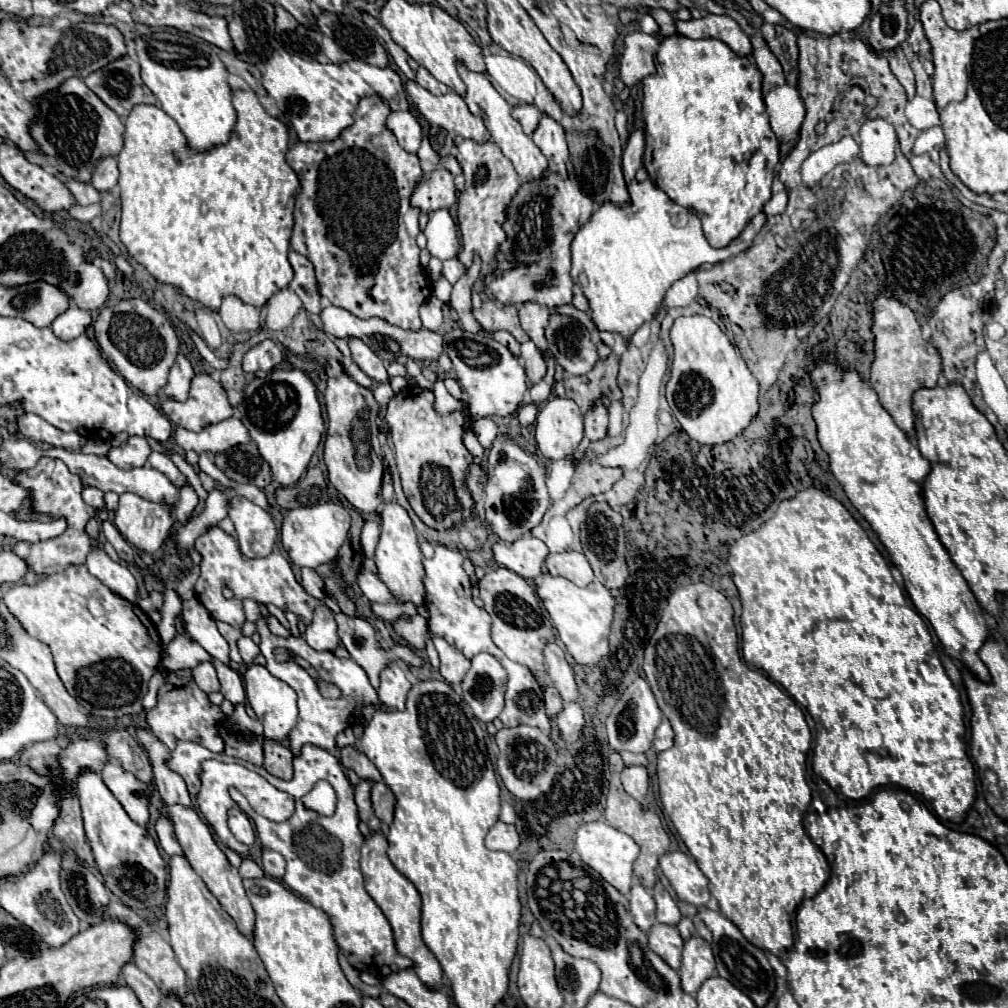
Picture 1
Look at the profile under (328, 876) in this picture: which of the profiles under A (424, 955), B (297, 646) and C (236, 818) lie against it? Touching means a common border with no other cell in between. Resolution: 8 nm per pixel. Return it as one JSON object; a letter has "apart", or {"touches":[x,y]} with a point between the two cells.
{"A":{"touches":[379,908]},"B":{"touches":[316,746]},"C":{"touches":[249,817]}}

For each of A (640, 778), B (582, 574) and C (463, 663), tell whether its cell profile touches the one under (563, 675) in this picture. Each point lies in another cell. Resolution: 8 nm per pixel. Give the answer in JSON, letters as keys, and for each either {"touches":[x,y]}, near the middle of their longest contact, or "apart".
{"A":"apart","B":"apart","C":"apart"}

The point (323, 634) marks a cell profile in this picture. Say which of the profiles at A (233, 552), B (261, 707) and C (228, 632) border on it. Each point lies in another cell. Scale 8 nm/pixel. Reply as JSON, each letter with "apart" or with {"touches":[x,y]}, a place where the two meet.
{"A":{"touches":[313,612]},"B":"apart","C":"apart"}

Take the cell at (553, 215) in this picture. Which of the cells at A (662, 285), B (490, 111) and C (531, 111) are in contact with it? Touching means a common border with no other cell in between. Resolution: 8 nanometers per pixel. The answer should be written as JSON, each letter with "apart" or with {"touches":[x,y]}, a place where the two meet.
{"A":{"touches":[570,249]},"B":{"touches":[534,179]},"C":"apart"}

